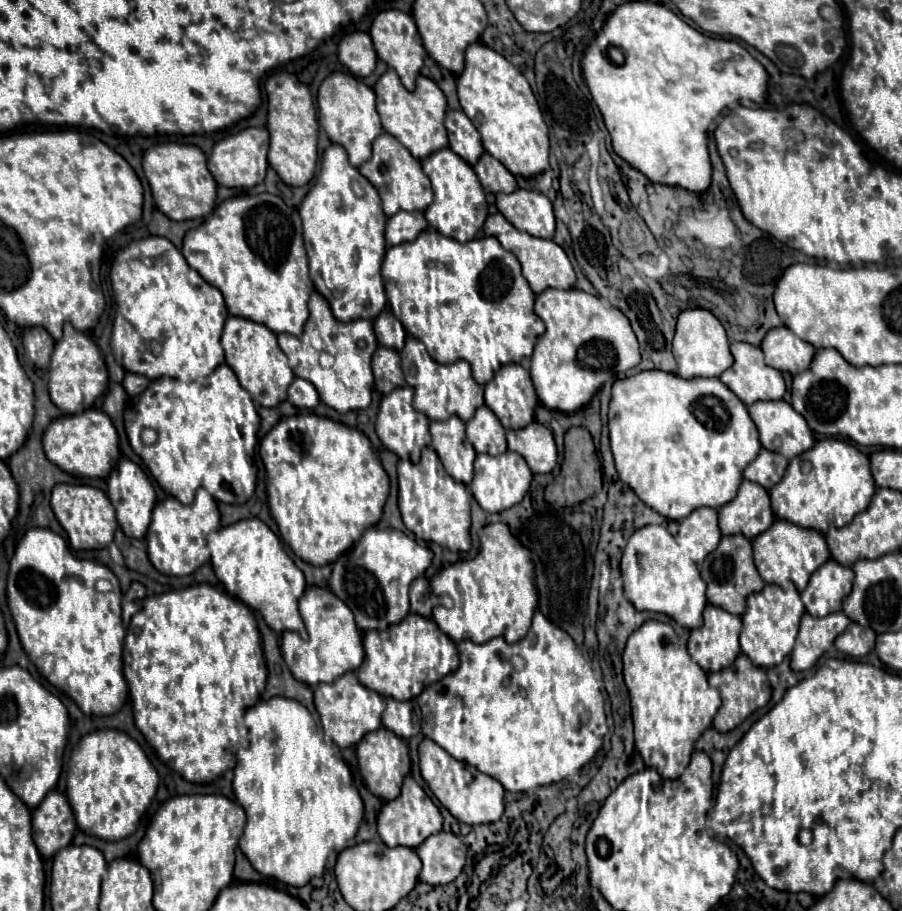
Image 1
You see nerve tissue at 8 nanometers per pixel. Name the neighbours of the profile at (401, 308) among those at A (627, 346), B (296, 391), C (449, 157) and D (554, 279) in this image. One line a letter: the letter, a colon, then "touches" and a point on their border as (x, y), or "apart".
A: touches (541, 321)
B: apart
C: touches (450, 238)
D: touches (516, 260)

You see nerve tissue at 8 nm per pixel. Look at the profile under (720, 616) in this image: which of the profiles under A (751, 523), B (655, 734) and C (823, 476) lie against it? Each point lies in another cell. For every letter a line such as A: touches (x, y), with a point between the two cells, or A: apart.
A: apart
B: touches (694, 661)
C: apart

